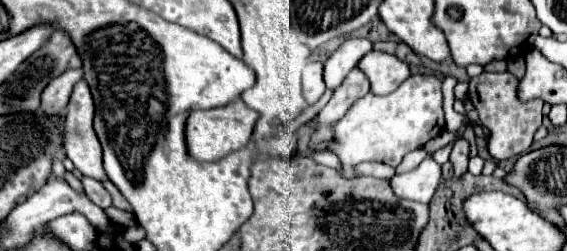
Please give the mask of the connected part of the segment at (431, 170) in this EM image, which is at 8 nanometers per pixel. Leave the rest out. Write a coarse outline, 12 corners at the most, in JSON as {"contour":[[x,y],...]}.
{"contour":[[425,158],[419,168],[391,178],[397,198],[429,202],[441,166]]}

